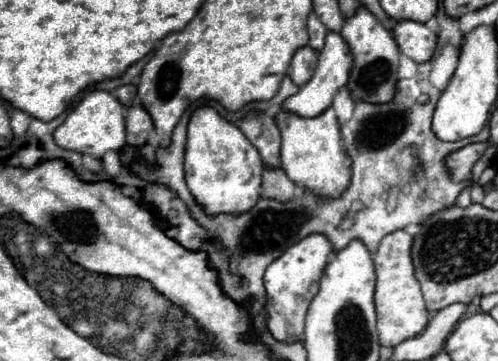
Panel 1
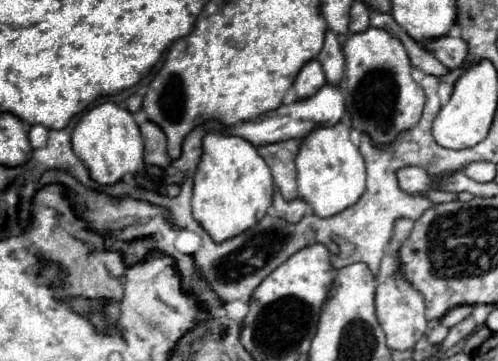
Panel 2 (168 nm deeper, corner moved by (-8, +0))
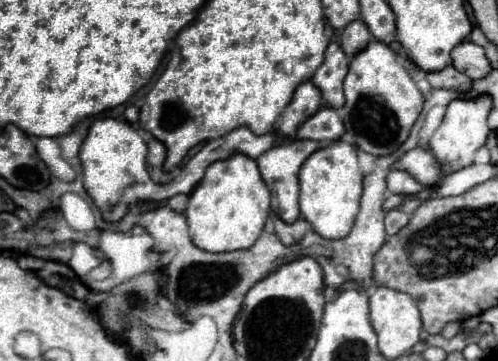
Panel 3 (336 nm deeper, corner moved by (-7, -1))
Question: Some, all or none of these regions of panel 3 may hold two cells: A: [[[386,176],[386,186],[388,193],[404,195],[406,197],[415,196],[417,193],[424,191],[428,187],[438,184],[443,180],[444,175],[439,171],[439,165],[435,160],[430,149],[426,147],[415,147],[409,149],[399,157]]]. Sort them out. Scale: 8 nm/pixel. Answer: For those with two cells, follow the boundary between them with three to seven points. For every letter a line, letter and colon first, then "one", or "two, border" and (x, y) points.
A: two, border (392, 169), (403, 169), (426, 188)

